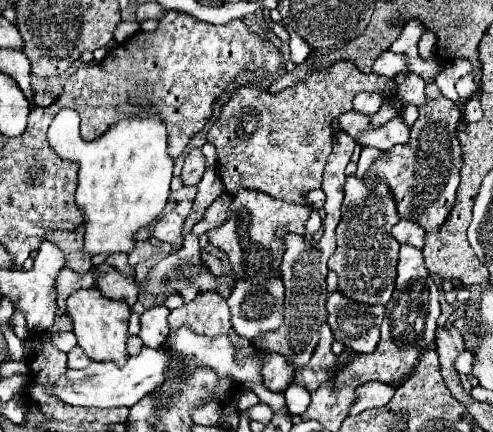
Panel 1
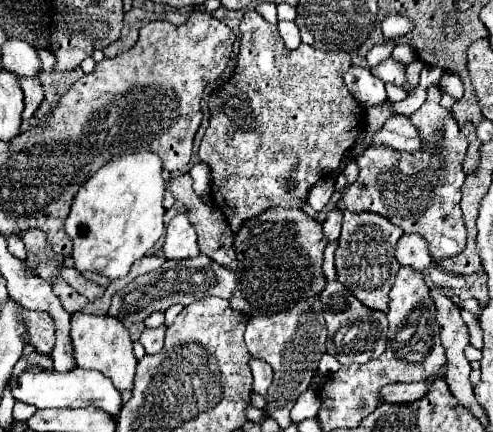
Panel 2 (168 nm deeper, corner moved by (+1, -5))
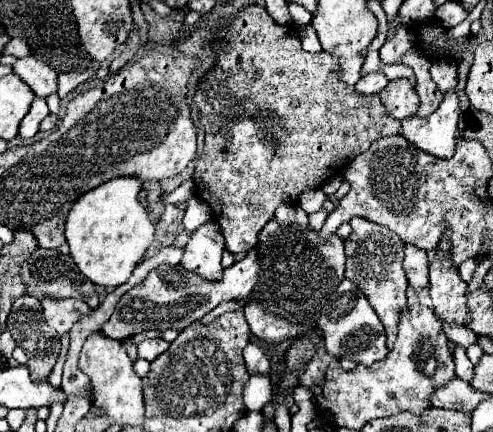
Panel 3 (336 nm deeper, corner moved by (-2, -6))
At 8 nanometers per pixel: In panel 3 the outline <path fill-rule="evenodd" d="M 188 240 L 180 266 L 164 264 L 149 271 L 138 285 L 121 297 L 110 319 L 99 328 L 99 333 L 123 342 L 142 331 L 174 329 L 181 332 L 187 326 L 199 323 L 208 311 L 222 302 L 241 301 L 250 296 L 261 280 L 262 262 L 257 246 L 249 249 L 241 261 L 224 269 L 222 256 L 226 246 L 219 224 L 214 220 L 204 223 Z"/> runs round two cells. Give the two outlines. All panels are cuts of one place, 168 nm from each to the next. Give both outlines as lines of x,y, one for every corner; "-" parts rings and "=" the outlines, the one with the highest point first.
214,220
208,221
196,229
188,240
180,266
207,281
222,280
222,256
226,246
221,226
=
257,246
249,249
241,261
225,268
222,280
217,282
207,281
183,266
161,265
149,271
138,285
121,297
114,313
98,332
108,339
123,342
142,331
184,331
187,326
199,323
208,311
212,311
222,302
248,298
255,285
260,282
261,272
262,262

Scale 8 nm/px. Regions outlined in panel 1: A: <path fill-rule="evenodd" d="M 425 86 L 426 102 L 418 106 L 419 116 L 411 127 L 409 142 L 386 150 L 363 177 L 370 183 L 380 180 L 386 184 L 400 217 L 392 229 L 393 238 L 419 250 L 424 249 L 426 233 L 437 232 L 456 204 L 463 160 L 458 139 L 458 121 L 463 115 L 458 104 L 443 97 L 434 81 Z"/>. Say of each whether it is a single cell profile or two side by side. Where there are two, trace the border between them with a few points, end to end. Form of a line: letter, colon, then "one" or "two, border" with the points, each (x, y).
A: two, border (400, 219), (404, 218), (414, 221), (426, 232)

